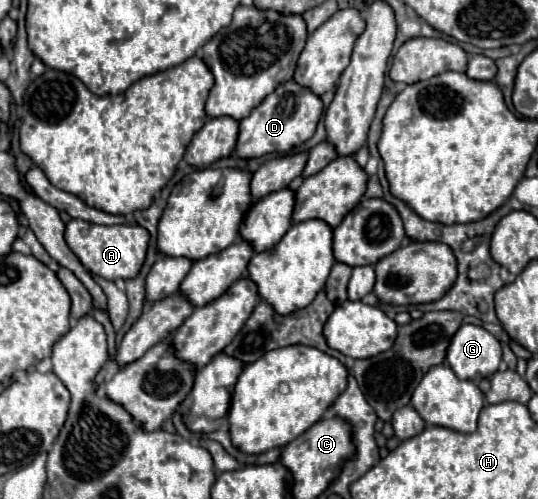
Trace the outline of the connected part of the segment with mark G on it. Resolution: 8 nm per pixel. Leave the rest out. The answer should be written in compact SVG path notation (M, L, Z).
M462 325L446 353L446 361L460 379L478 383L492 377L502 361L502 347L498 339L478 325Z

